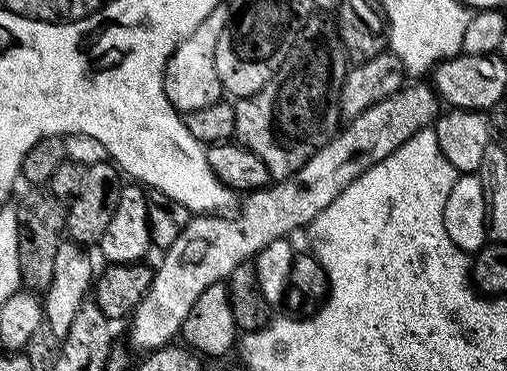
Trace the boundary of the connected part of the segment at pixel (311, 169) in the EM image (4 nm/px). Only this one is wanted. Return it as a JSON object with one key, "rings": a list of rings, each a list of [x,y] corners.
{"rings":[[[423,80],[412,82],[415,82],[412,86],[411,83],[403,85],[397,92],[385,96],[385,100],[373,104],[373,108],[365,108],[361,116],[350,119],[326,144],[317,148],[317,152],[313,152],[313,156],[309,156],[309,160],[305,160],[305,164],[297,168],[293,176],[276,181],[264,190],[250,191],[244,197],[247,199],[244,200],[243,207],[241,207],[242,202],[238,207],[239,214],[232,213],[230,216],[205,214],[192,217],[185,232],[177,236],[177,241],[169,249],[162,251],[160,258],[163,259],[160,260],[159,266],[154,267],[155,275],[149,292],[129,319],[132,344],[137,349],[143,350],[142,352],[160,350],[161,347],[168,345],[174,339],[171,337],[174,334],[176,337],[182,331],[185,316],[189,316],[189,308],[193,308],[197,296],[201,296],[201,292],[205,292],[209,284],[226,282],[231,277],[233,268],[237,268],[243,262],[251,262],[255,255],[261,252],[261,248],[265,248],[265,244],[294,235],[294,230],[299,230],[302,226],[303,229],[310,227],[315,217],[325,212],[325,208],[329,208],[329,204],[333,204],[333,200],[337,200],[337,196],[341,196],[341,192],[345,192],[345,188],[349,188],[349,184],[353,184],[357,176],[373,168],[373,164],[385,160],[385,156],[397,152],[397,148],[401,148],[401,144],[405,144],[405,140],[409,140],[417,132],[434,127],[435,119],[441,113],[441,99],[435,93],[434,85],[427,83],[426,86]]]}

